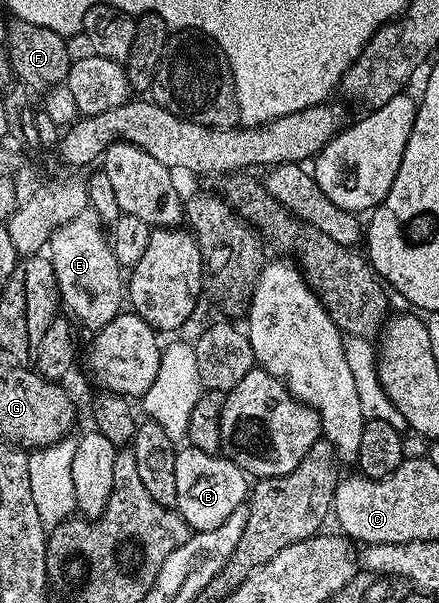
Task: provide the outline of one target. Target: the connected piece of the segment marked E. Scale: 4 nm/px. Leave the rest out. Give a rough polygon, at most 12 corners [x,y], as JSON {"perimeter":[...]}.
{"perimeter":[[93,219],[50,236],[61,303],[97,330],[123,311],[124,272]]}

